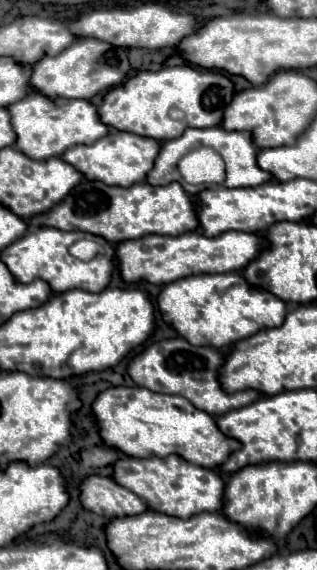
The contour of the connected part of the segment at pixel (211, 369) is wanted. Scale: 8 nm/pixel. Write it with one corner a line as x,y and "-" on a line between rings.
172,338
154,342
144,352
140,352
128,366
128,374
138,386
144,386
152,392
160,394
176,394
188,398
198,410
204,410
212,416
222,416
234,408
248,406
250,402
262,398
258,390
240,390
240,392
224,392
220,384
220,368
226,364
226,354
212,346
192,346
184,338

